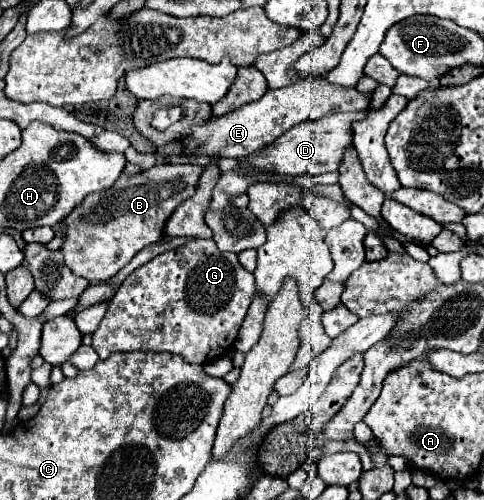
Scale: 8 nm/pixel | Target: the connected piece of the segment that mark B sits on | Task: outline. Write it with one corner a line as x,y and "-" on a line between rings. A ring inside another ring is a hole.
193,163
155,165
153,169
135,175
121,173
109,191
89,195
63,219
67,225
67,237
61,249
65,253
67,267
87,281
113,277
137,251
149,243
161,241
167,219
193,195
201,179
201,171
205,171
205,167

